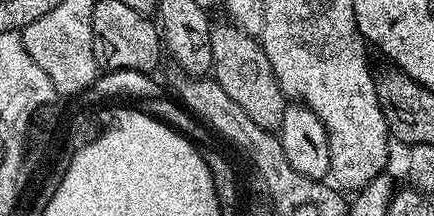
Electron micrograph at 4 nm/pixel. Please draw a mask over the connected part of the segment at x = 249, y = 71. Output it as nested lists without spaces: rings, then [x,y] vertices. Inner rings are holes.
[[[225,21],[211,26],[210,35],[212,45],[213,65],[212,77],[224,89],[224,93],[231,97],[252,121],[266,131],[281,130],[284,119],[284,109],[288,100],[276,81],[275,71],[267,54],[248,32],[233,22]]]

